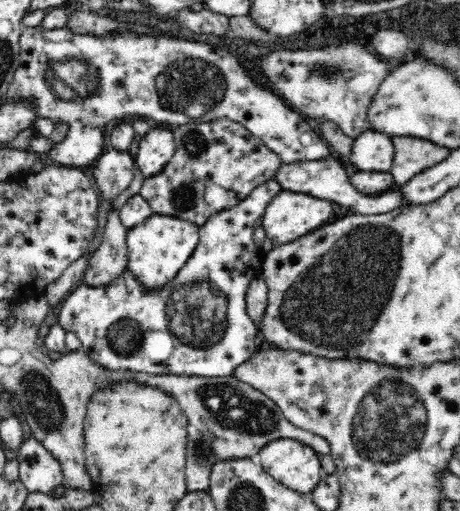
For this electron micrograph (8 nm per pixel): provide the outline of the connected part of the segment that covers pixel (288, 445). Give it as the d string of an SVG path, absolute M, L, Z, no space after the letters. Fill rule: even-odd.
M298 440L271 441L259 451L256 460L280 484L302 494L311 494L323 478L319 454Z

